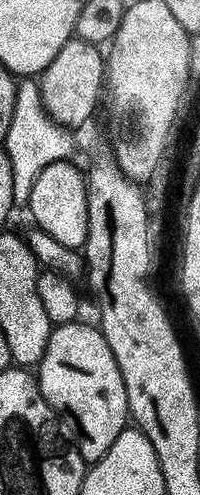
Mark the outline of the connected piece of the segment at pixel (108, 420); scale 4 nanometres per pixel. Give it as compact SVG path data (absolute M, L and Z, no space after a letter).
M74 323L58 325L49 336L47 351L41 364L36 366L35 376L43 399L62 418L73 420L81 434L75 437L79 455L86 463L103 459L115 443L115 439L130 420L127 391L123 387L123 375L111 347L100 328Z

